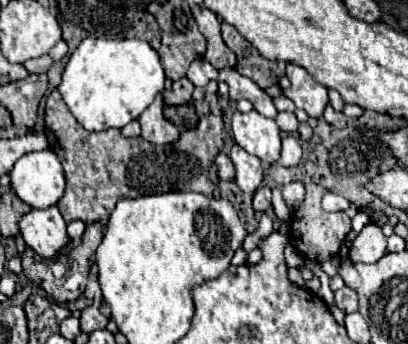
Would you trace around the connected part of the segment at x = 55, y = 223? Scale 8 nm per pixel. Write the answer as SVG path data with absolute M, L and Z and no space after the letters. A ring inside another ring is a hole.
M56 206L44 210L30 210L20 220L20 232L24 242L44 258L54 258L66 244L66 222Z

